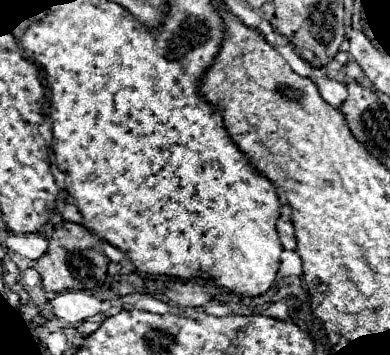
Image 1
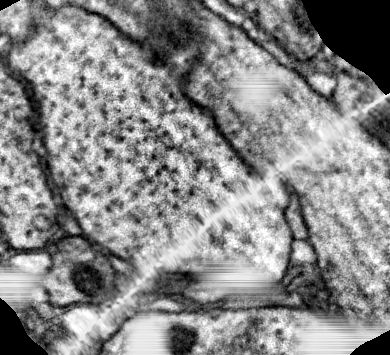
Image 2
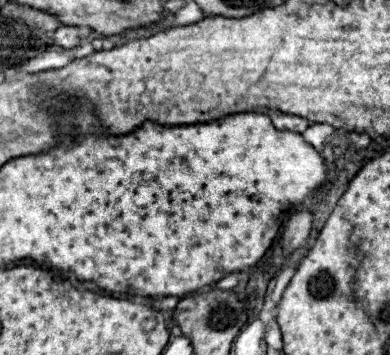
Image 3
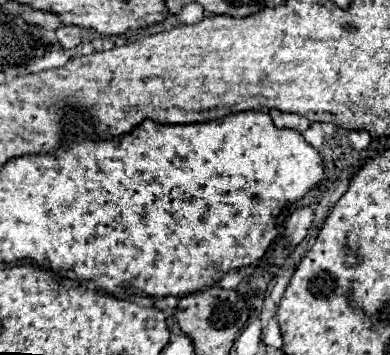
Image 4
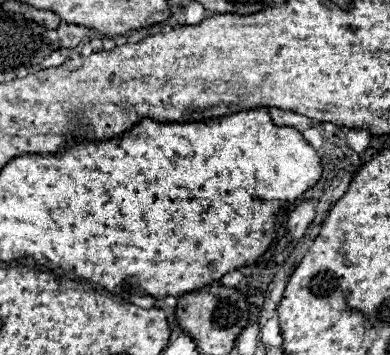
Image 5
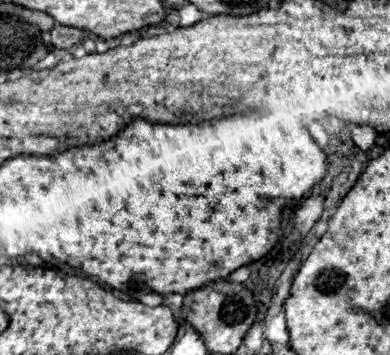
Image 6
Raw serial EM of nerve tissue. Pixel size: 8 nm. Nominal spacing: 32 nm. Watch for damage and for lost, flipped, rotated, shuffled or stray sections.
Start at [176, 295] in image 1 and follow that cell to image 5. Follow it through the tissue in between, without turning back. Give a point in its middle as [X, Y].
[299, 223]

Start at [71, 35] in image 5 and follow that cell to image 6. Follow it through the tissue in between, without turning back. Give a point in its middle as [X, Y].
[63, 37]

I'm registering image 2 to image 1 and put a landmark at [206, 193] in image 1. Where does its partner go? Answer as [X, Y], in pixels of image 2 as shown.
[204, 195]

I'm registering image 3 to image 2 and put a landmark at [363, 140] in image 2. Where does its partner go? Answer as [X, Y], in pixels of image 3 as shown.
[258, 22]

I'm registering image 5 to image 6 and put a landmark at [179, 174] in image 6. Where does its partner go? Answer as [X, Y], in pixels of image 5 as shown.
[173, 178]

